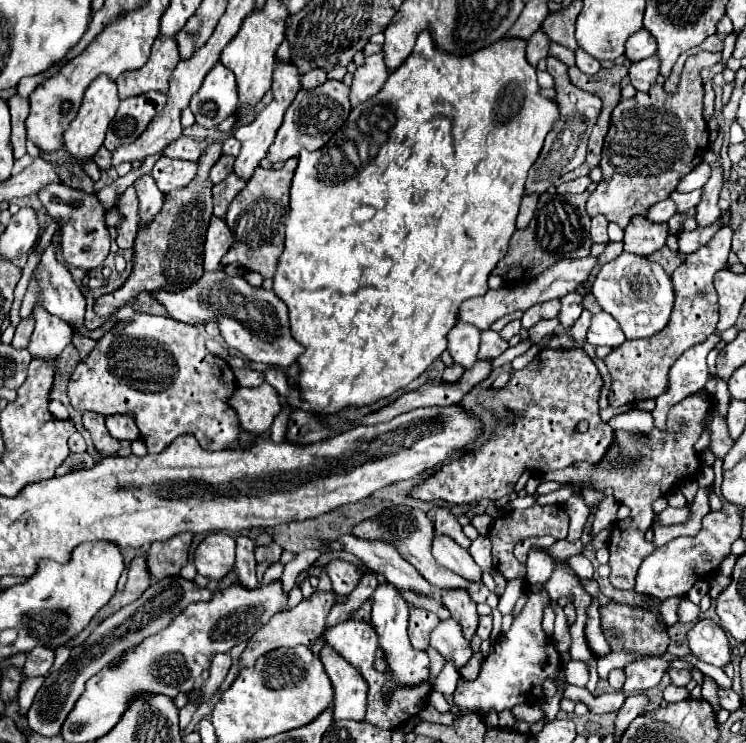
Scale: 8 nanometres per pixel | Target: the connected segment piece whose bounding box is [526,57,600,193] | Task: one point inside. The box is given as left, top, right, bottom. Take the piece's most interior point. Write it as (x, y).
(565, 149)

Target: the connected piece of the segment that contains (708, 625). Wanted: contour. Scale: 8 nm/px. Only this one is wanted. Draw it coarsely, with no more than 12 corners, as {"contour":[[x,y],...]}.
{"contour":[[700,619],[688,631],[690,651],[706,663],[730,663],[720,625]]}

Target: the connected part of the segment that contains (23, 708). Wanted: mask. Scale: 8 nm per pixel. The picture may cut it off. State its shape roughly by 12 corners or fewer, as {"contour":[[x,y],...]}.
{"contour":[[44,677],[25,678],[20,686],[20,714],[26,715]]}

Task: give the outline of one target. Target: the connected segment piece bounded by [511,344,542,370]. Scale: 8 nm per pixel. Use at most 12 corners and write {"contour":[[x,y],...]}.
{"contour":[[537,344],[516,357],[511,363],[513,370],[523,369],[542,348]]}

